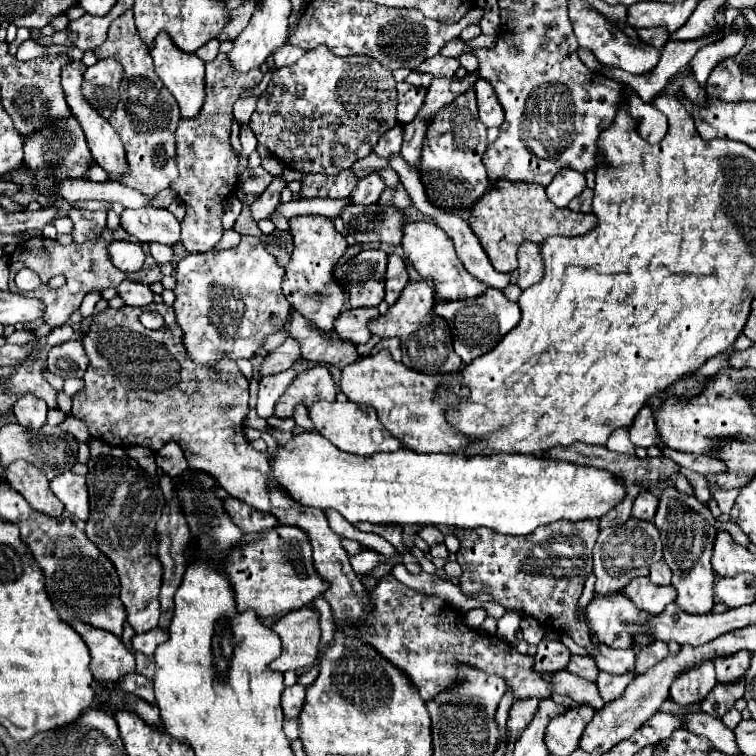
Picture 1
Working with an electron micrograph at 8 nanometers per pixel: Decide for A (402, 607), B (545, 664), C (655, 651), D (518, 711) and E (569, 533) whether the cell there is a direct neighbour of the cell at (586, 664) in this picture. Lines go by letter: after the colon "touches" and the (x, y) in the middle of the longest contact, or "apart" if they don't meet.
A: touches (580, 676)
B: touches (568, 661)
C: apart
D: apart
E: touches (594, 661)

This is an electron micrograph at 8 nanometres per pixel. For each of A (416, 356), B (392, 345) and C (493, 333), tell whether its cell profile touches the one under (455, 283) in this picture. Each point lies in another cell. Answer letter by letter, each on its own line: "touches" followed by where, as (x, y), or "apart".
A: touches (431, 287)
B: apart
C: touches (463, 298)

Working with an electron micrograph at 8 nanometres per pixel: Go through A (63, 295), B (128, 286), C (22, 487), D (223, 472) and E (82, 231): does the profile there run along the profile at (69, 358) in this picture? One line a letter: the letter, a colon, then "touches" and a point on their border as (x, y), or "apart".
A: apart
B: apart
C: apart
D: touches (86, 356)
E: apart

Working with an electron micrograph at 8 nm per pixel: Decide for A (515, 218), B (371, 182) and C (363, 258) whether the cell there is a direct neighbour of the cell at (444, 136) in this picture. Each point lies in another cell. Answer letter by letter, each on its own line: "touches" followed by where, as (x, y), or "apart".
A: touches (480, 197)
B: apart
C: apart

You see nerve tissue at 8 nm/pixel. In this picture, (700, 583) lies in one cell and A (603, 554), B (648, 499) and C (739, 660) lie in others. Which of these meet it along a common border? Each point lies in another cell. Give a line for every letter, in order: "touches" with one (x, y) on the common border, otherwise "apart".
A: touches (660, 538)
B: touches (656, 509)
C: apart

